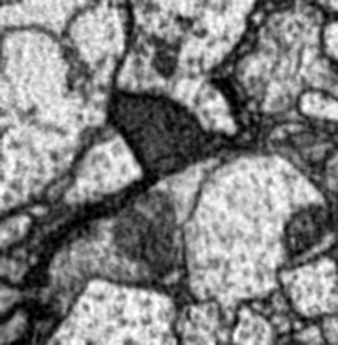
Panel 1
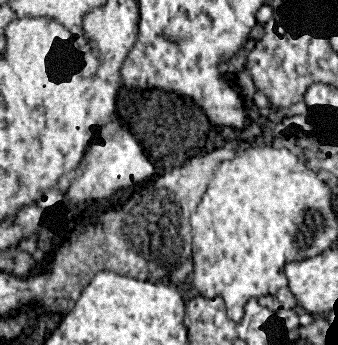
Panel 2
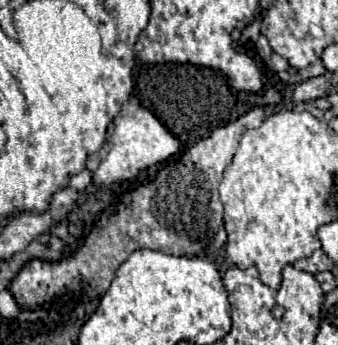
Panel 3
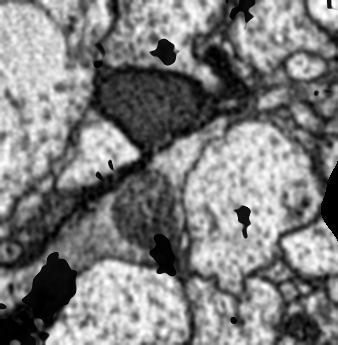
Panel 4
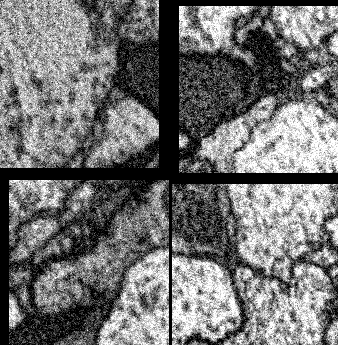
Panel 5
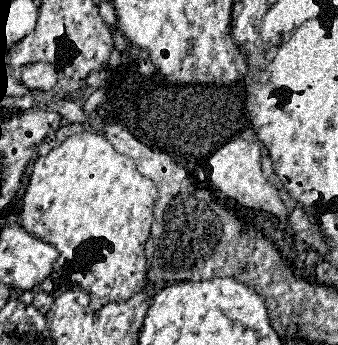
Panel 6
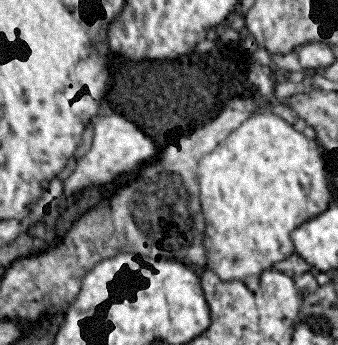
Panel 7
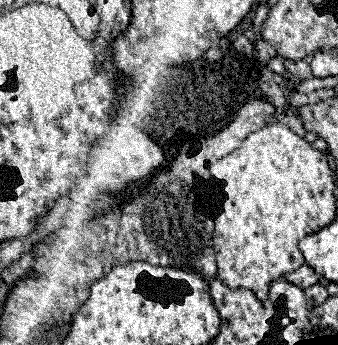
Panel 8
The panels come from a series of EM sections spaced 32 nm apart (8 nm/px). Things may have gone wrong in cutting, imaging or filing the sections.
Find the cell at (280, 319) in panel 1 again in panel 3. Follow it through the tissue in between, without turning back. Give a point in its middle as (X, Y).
(328, 283)

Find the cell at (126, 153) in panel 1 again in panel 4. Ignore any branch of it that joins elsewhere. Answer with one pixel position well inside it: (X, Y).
(103, 149)

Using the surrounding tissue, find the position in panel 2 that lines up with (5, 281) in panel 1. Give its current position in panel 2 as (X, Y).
(13, 274)

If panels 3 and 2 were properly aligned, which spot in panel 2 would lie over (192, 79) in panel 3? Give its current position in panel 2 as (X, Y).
(173, 106)

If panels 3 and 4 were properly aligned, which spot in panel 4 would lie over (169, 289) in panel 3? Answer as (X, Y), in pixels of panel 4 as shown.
(130, 296)

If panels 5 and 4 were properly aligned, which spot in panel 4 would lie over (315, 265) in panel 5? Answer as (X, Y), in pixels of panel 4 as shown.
(267, 281)

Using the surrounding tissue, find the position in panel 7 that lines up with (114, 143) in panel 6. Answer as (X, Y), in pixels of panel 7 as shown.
(239, 122)

